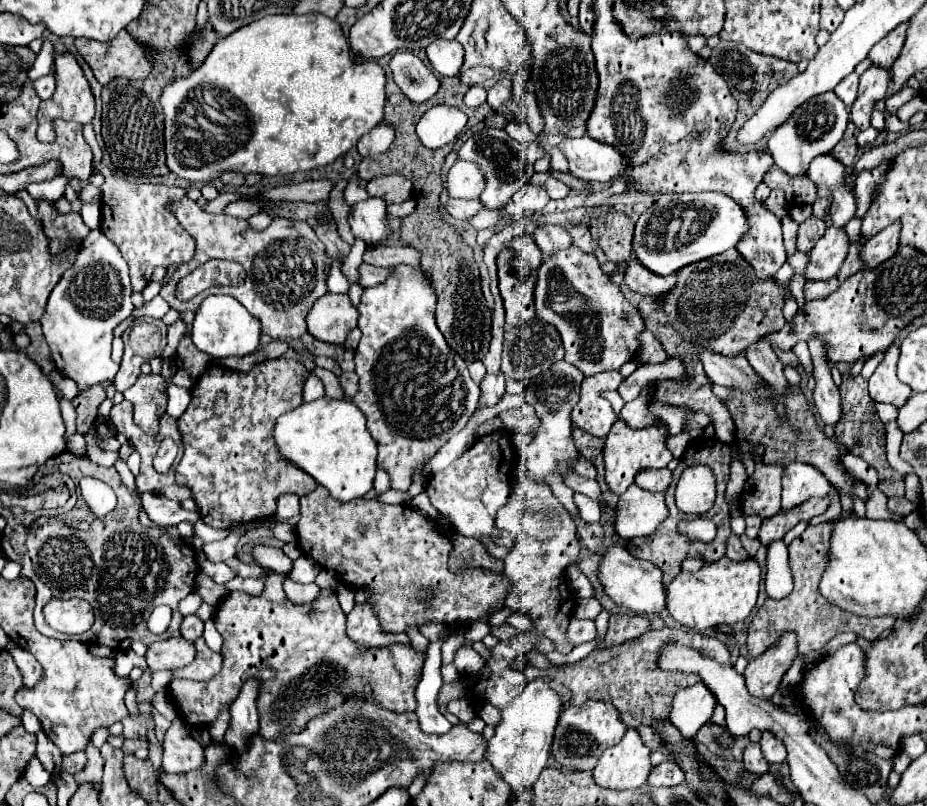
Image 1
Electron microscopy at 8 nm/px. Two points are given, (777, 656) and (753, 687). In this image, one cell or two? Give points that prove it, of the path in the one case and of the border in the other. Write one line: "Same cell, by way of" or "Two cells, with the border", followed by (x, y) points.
Same cell, by way of (754, 684)

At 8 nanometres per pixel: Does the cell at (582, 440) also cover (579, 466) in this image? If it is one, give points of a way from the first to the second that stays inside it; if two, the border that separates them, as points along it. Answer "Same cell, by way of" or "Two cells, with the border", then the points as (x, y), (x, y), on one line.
Two cells, with the border (579, 454), (594, 464), (594, 467), (596, 467), (596, 471), (598, 471), (598, 475)

